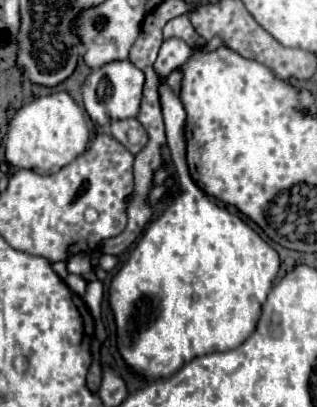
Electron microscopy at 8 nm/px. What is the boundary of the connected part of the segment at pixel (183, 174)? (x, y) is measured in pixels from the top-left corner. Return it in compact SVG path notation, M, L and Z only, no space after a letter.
M177 37L163 39L159 55L155 59L155 73L161 79L159 93L161 93L161 111L165 121L165 135L167 145L171 149L173 165L181 195L147 227L143 237L139 239L135 251L131 251L127 263L119 269L109 285L109 303L115 315L117 325L117 351L123 357L125 365L143 375L147 381L171 377L177 369L189 363L195 355L207 355L215 351L229 351L241 345L257 327L257 317L261 315L261 305L273 287L273 279L279 271L279 255L269 247L245 221L237 215L229 213L225 207L209 201L209 197L193 183L187 161L185 161L185 109L181 99L169 85L165 85L165 77L177 67L181 67L193 49Z

